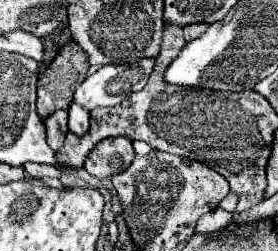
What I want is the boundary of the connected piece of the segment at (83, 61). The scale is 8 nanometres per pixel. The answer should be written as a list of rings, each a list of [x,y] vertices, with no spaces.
[[[67,43],[37,81],[37,113],[47,117],[57,109],[67,109],[73,91],[83,83],[89,69],[89,57],[75,43]]]

